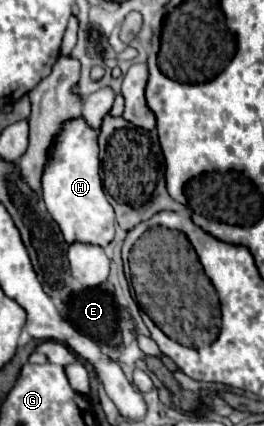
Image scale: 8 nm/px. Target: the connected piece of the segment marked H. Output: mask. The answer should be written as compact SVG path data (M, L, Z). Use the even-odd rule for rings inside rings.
M85 118L65 120L47 152L43 170L43 200L51 218L59 224L65 242L89 242L107 246L115 234L115 214L105 198L99 176L99 128L91 128Z

